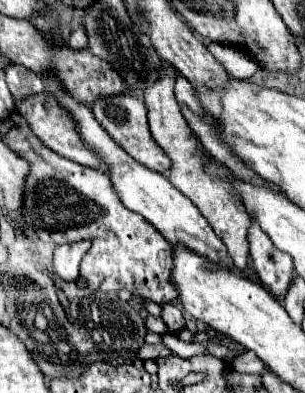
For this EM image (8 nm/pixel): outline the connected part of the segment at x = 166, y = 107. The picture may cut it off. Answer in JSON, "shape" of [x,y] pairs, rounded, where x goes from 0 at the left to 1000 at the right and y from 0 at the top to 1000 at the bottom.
{"shape":[[[541,160],[528,170],[528,206],[515,206],[495,221],[475,221],[475,267],[489,282],[489,328],[508,354],[508,364],[541,384],[541,394],[561,405],[561,430],[554,430],[554,461],[574,481],[587,481],[613,506],[633,511],[633,522],[659,537],[659,547],[679,557],[679,567],[698,578],[705,598],[738,618],[751,654],[764,664],[764,679],[784,690],[803,690],[816,674],[816,613],[810,613],[810,588],[823,573],[816,547],[803,542],[797,522],[770,506],[757,491],[751,471],[731,461],[711,461],[685,445],[672,445],[659,399],[652,399],[652,364],[626,344],[626,328],[613,323],[613,308],[600,303],[587,267],[574,257],[567,237],[574,216],[574,170]]]}

